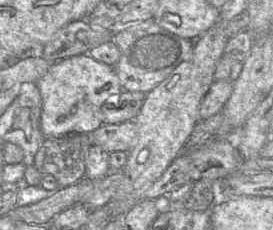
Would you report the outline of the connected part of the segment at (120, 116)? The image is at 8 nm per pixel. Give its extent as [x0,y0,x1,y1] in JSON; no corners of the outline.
[101,90,146,124]

